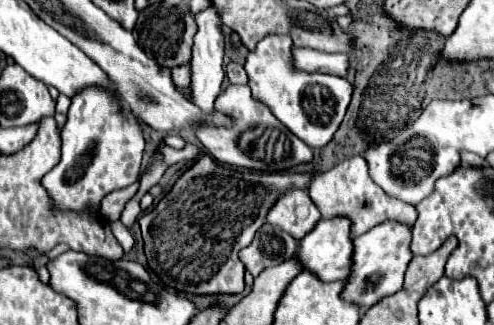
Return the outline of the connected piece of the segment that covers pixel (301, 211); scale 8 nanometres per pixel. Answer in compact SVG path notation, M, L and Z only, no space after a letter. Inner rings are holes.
M292 187L278 197L278 201L268 211L266 221L290 233L294 239L302 239L320 221L320 211L306 191Z

